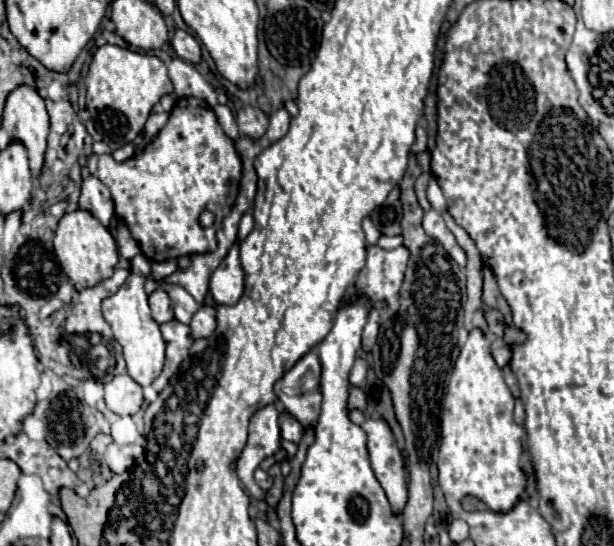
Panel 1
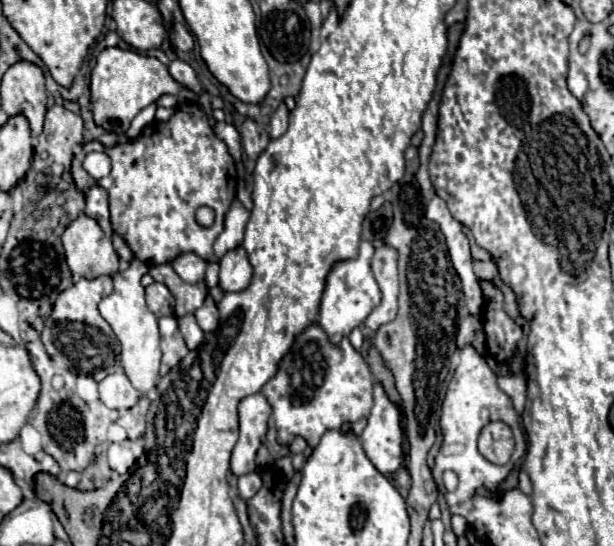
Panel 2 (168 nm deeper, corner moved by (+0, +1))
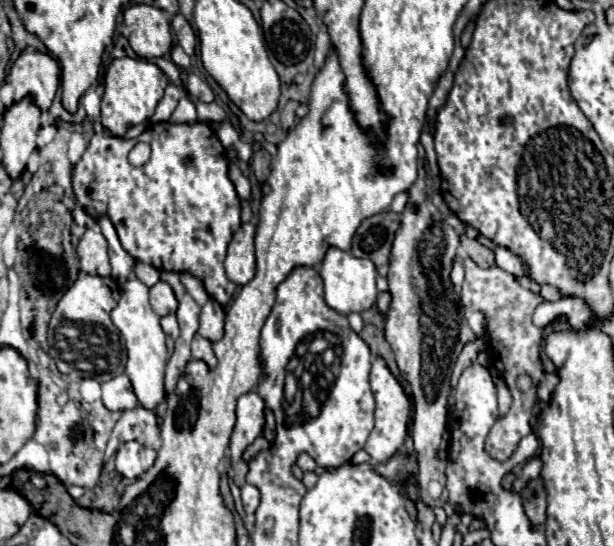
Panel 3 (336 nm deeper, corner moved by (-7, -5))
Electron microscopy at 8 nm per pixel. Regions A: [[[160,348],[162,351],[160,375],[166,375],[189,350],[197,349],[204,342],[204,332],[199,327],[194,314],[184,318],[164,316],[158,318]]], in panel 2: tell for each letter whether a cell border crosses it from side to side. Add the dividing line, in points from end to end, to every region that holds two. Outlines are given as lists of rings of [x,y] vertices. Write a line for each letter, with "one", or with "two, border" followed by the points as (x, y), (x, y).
A: two, border (178, 318), (178, 330), (184, 340), (184, 344), (190, 349)

